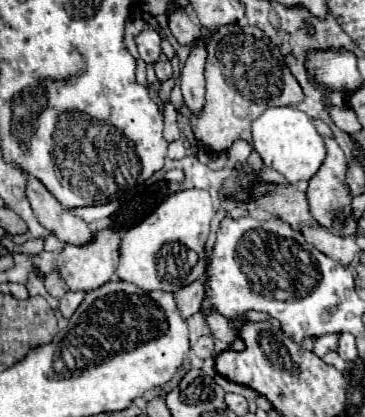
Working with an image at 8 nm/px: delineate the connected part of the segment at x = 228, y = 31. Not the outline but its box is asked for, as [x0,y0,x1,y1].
[178,24,304,152]

